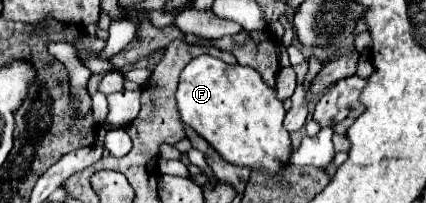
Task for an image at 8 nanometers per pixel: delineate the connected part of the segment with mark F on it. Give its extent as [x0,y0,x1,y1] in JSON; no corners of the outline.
[176,54,294,178]

